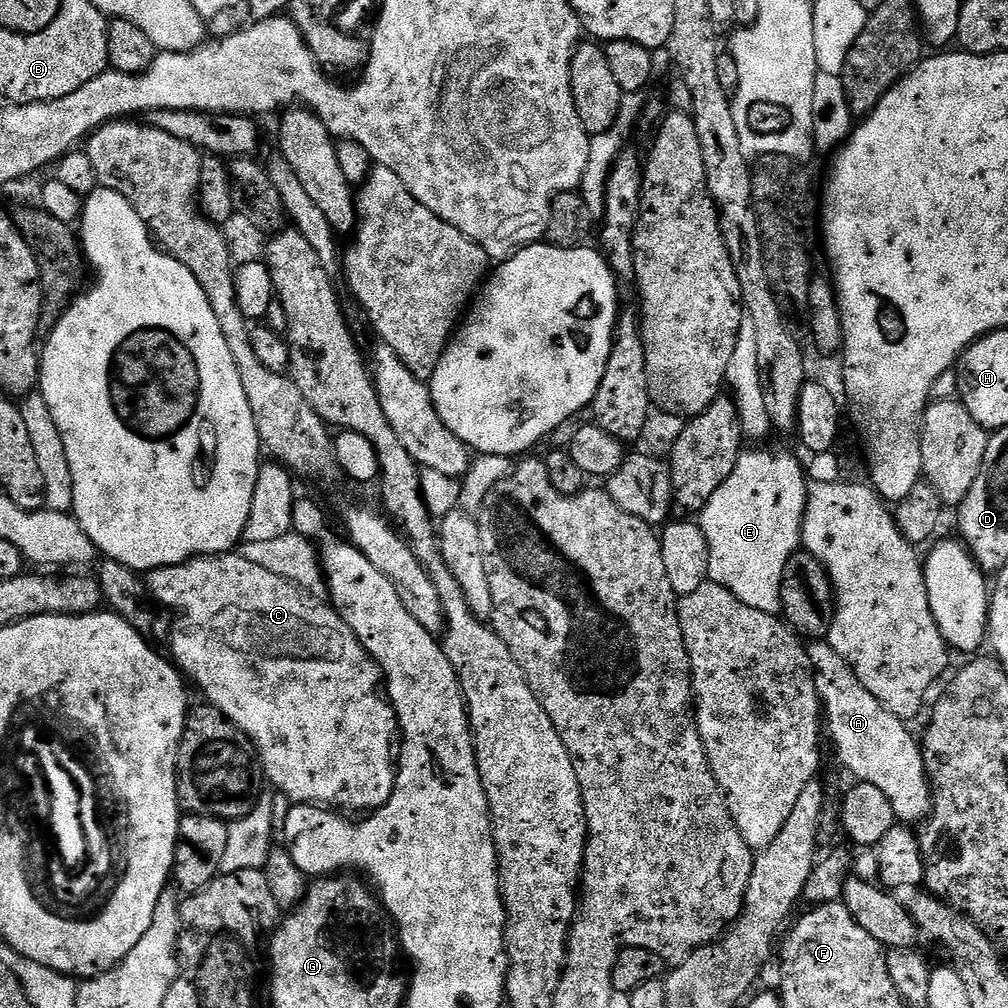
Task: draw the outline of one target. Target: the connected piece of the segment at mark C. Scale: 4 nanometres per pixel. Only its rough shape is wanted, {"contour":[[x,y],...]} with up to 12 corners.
{"contour":[[239,554],[146,576],[171,659],[296,804],[368,814],[396,711],[335,610]]}

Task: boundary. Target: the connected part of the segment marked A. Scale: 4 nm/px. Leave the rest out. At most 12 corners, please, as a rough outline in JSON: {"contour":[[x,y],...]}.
{"contour":[[826,642],[807,645],[848,772],[897,821],[932,811],[921,745]]}

